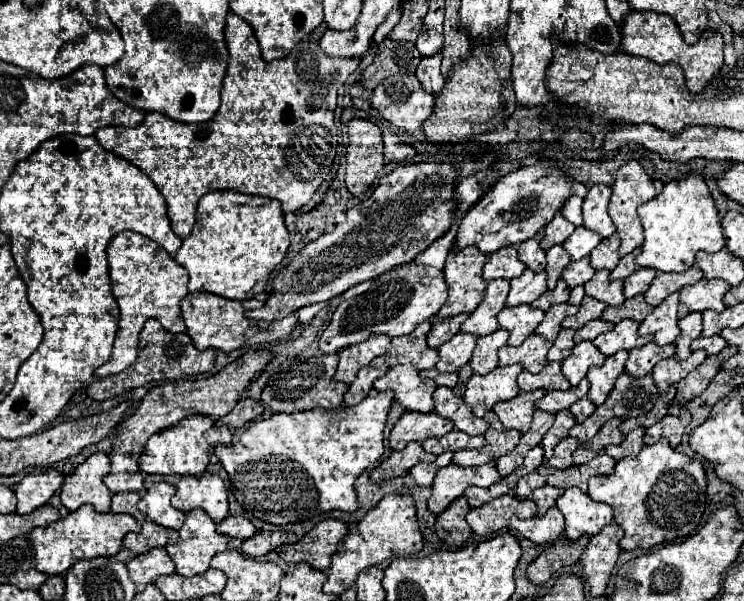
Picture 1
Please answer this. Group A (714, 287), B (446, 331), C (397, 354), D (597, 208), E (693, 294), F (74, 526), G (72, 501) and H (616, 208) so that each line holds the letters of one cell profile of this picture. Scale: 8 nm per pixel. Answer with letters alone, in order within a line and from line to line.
A E
B
C
D
F
G
H

